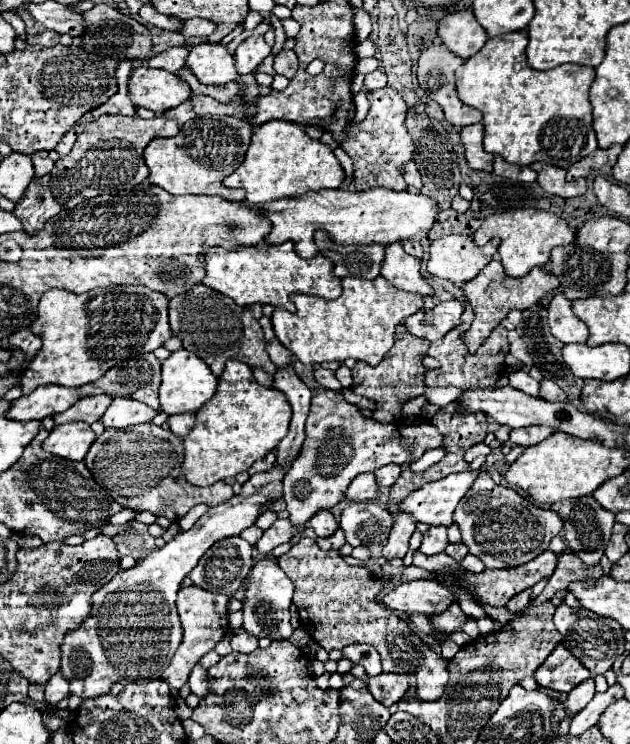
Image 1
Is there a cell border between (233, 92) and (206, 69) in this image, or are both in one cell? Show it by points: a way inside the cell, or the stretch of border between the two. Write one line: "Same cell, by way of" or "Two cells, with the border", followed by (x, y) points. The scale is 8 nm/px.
Two cells, with the border (186, 67), (204, 85), (224, 86), (225, 84), (238, 81)

